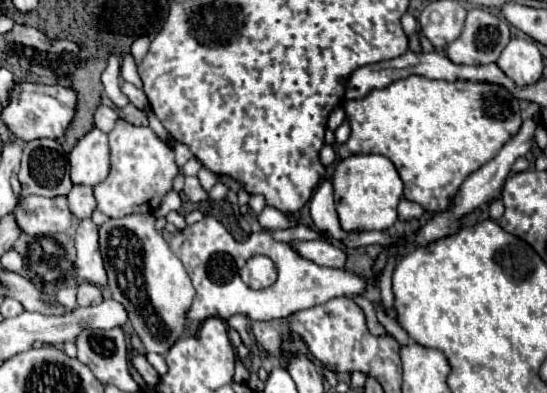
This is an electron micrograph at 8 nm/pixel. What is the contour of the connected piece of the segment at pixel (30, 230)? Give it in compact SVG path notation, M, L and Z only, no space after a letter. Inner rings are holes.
M26 196L16 206L16 222L28 236L48 236L66 232L74 226L68 202L64 196L42 198Z

